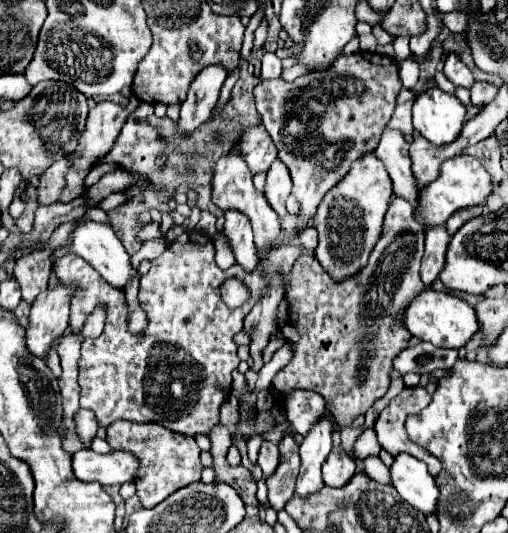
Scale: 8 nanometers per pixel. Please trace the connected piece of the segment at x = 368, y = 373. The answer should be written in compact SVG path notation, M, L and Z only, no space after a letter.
M394 195L384 219L382 237L370 253L368 267L360 273L338 283L312 255L302 255L294 263L286 297L280 301L276 313L278 329L292 349L292 361L272 379L272 387L280 395L288 395L294 389L320 393L340 427L350 425L358 415L364 415L376 399L386 395L392 361L408 347L412 337L404 327L404 313L412 299L424 289L418 277L424 255L424 235L426 231L414 219L412 205Z

